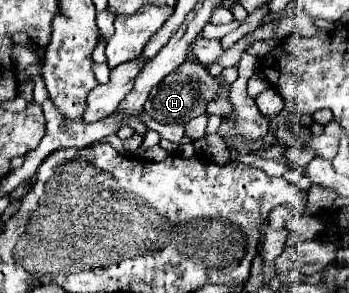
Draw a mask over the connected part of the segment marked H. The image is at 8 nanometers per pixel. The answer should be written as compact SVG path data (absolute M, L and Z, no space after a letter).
M188 58L182 66L170 72L158 86L154 86L144 104L144 112L160 124L186 124L190 118L198 118L206 114L208 102L216 100L222 92L222 80L212 76L208 68L204 68L194 58Z

